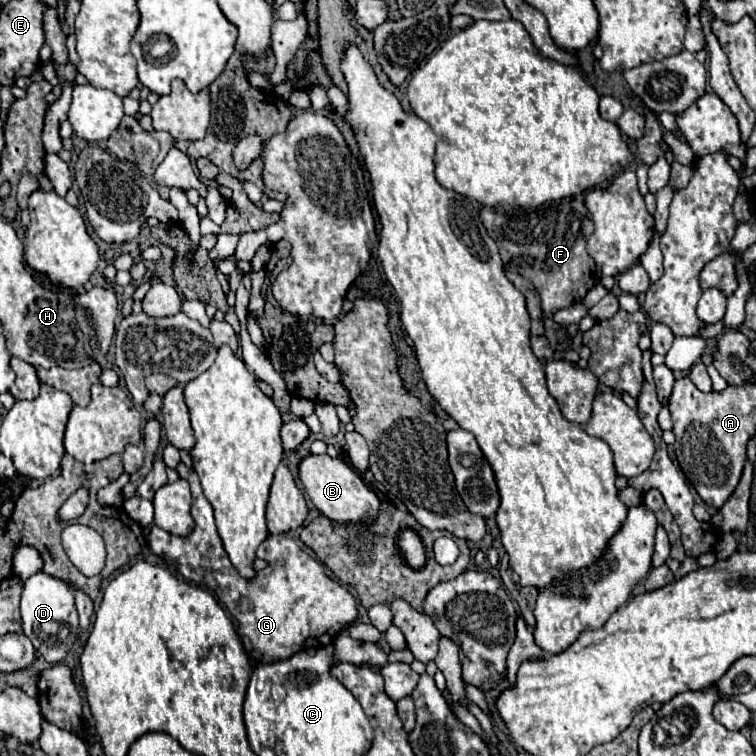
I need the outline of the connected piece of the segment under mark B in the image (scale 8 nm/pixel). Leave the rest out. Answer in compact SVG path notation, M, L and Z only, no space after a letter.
M327 454L323 456L307 456L301 460L299 464L299 478L303 482L303 488L307 492L307 496L311 498L311 502L315 504L315 508L327 516L329 520L347 524L347 522L367 522L373 524L379 516L379 508L381 502L377 498L377 494L373 490L369 490L361 476L349 468L343 460L339 458L331 458Z

